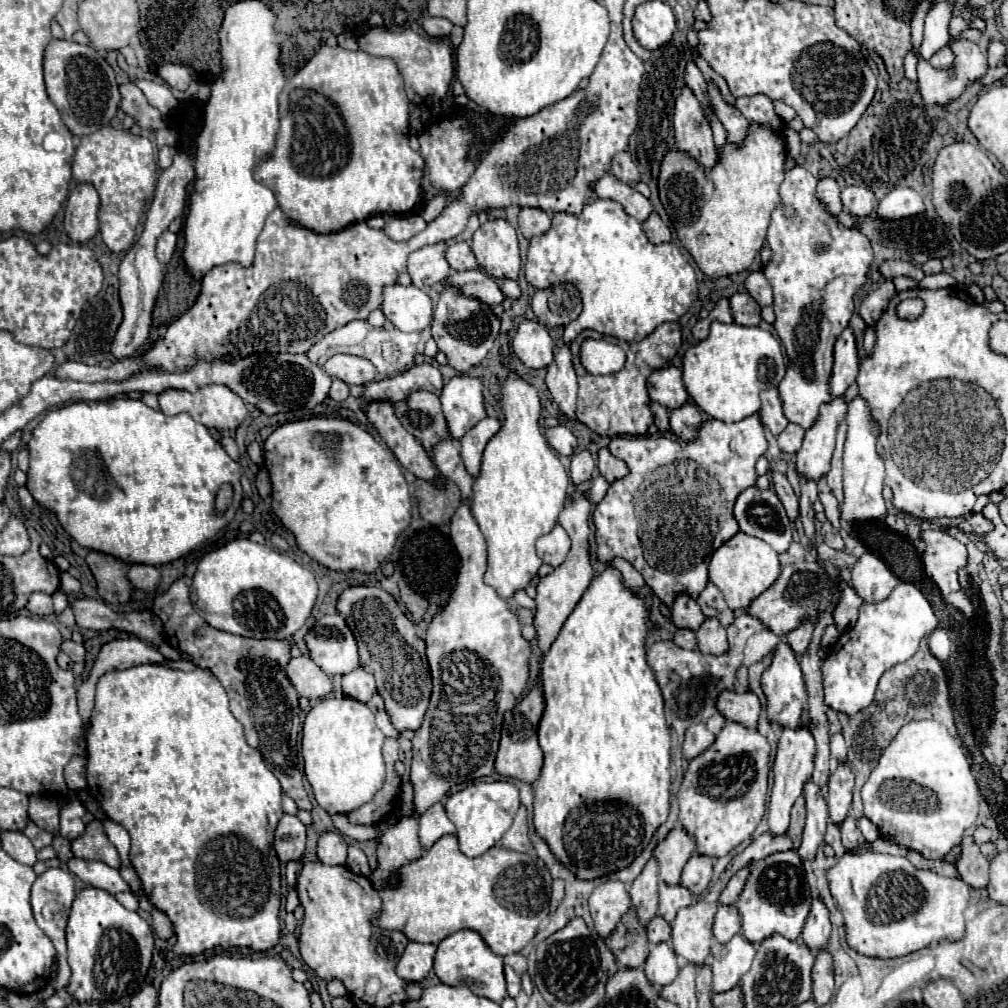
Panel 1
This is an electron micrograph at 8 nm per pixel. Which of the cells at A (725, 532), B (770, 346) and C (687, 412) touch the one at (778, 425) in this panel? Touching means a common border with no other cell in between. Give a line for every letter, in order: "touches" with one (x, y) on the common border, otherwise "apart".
A: touches (761, 420)
B: touches (760, 397)
C: apart

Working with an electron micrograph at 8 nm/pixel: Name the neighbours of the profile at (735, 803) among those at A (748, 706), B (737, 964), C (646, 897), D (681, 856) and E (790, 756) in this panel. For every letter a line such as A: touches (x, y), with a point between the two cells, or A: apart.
A: touches (741, 724)
B: apart
C: apart
D: touches (689, 835)
E: touches (767, 803)

